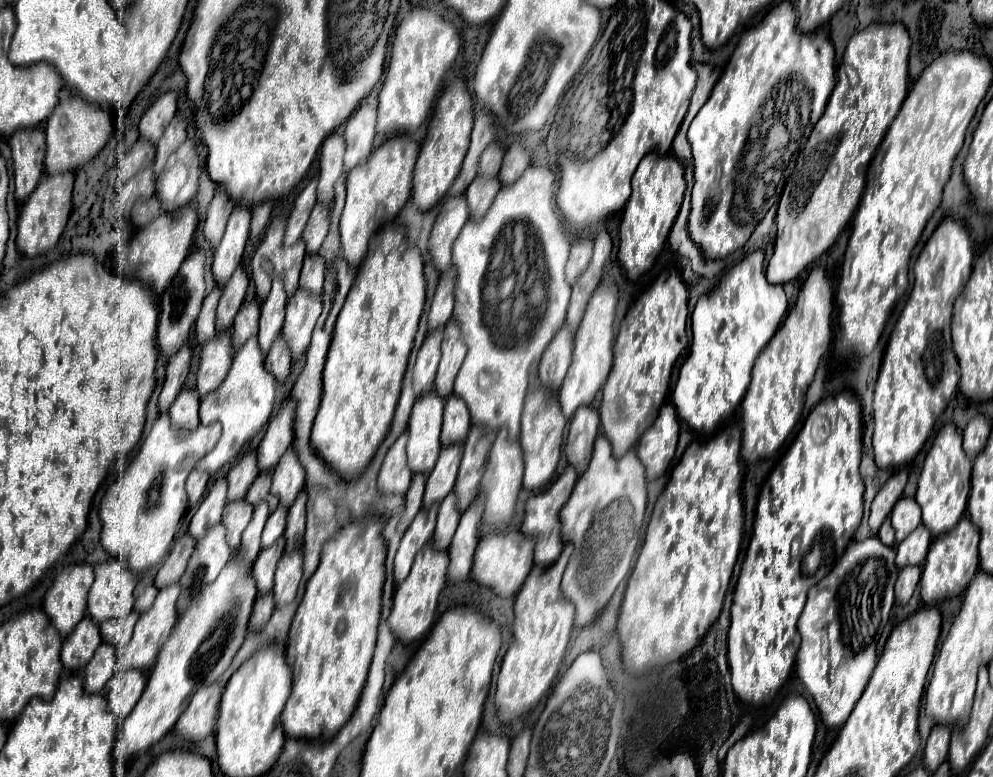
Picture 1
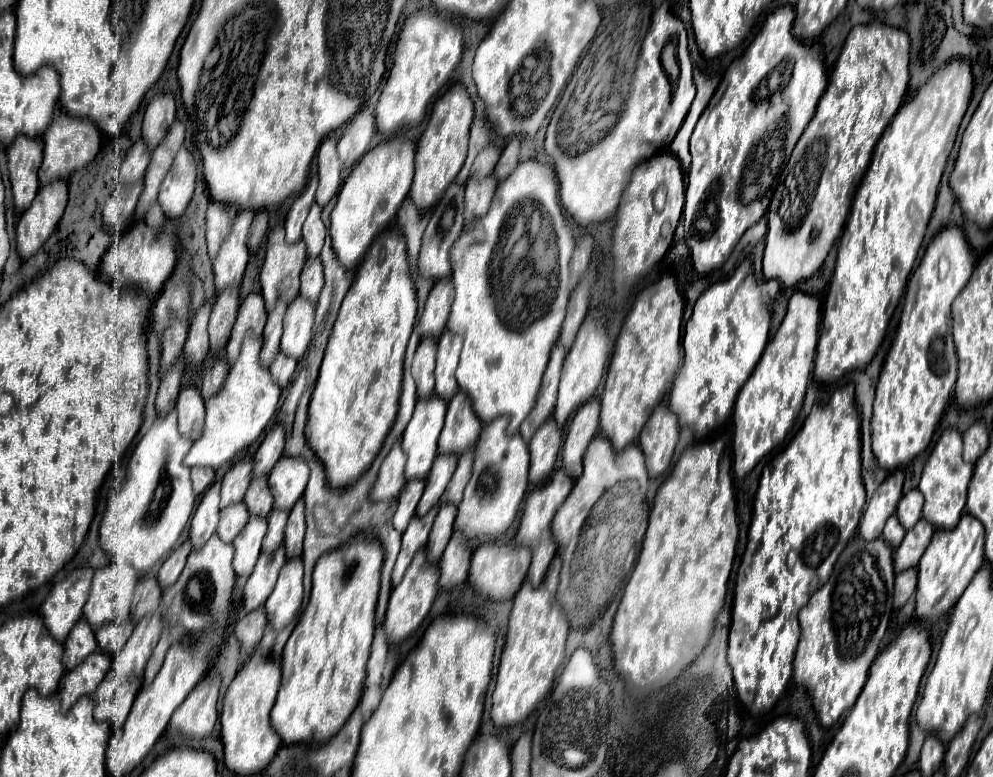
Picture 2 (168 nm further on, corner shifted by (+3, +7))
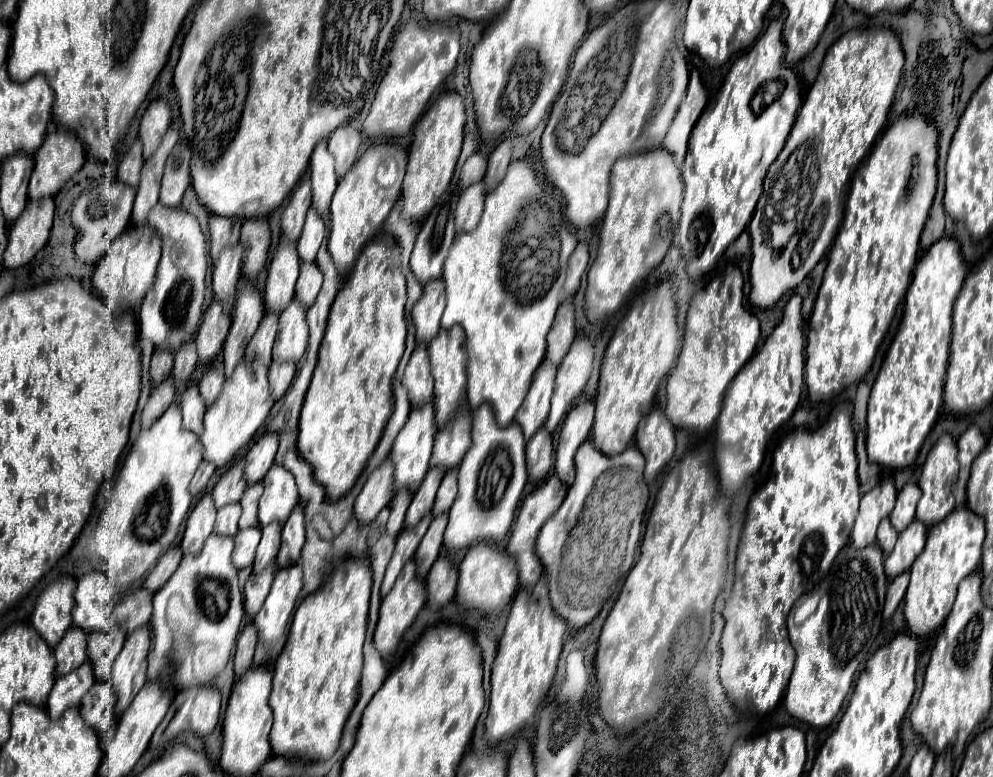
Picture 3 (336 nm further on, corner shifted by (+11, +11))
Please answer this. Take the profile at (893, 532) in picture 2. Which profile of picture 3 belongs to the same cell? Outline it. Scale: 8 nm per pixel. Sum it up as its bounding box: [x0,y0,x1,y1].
[878,519,898,557]

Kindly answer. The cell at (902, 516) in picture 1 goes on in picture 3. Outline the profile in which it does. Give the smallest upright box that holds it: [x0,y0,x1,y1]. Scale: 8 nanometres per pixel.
[890,483,922,531]

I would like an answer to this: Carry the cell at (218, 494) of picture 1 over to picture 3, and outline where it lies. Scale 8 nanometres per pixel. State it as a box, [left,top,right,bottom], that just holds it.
[180,495,216,553]

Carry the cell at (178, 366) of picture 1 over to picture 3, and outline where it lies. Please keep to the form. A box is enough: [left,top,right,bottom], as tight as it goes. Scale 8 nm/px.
[142,377,176,427]

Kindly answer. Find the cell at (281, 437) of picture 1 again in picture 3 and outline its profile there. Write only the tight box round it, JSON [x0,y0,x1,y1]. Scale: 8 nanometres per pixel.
[244,433,278,485]

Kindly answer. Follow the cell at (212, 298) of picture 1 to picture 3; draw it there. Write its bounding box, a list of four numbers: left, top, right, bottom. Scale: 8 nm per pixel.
[172,339,198,387]

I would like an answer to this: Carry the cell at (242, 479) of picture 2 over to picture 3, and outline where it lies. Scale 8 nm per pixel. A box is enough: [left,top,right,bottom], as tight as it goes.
[212,461,248,509]

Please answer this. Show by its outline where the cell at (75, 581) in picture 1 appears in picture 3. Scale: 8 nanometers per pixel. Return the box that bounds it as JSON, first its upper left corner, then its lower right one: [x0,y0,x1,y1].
[32,577,76,649]

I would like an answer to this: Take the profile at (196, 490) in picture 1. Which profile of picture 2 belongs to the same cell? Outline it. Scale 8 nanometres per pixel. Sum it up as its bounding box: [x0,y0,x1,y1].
[190,467,214,495]

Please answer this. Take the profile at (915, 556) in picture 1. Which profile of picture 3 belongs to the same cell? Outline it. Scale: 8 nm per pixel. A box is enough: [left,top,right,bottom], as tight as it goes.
[884,521,926,579]

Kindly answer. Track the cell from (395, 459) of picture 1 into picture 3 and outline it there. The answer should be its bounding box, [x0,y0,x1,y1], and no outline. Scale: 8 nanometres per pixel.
[354,459,392,525]

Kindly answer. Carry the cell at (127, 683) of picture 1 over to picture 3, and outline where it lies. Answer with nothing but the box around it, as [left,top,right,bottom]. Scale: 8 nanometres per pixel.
[80,683,116,733]

